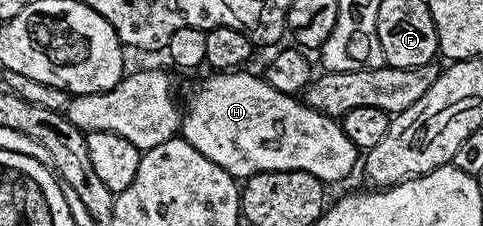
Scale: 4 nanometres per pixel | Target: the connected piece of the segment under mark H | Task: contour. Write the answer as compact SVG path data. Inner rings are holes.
M233 70L230 72L217 72L213 77L207 79L197 90L195 97L189 102L189 108L185 108L182 113L181 126L179 129L182 139L186 140L189 145L199 150L199 154L203 154L207 158L211 158L211 162L215 162L215 166L223 166L223 170L227 170L234 178L248 178L259 174L260 172L306 172L307 174L315 174L315 178L319 178L326 185L332 186L336 180L345 180L353 172L353 167L358 167L359 150L340 126L340 123L332 116L325 116L319 111L315 111L304 101L294 96L283 94L282 91L275 90L262 75L251 74L245 72L249 70Z

